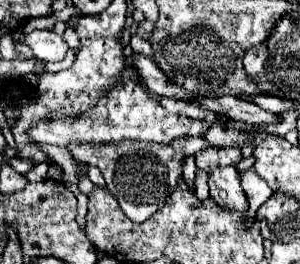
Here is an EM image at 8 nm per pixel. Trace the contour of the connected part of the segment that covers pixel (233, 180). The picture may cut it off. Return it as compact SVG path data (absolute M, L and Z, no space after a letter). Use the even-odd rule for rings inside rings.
M219 167L217 171L213 171L213 175L209 175L209 191L211 199L227 211L245 213L249 207L235 167Z

